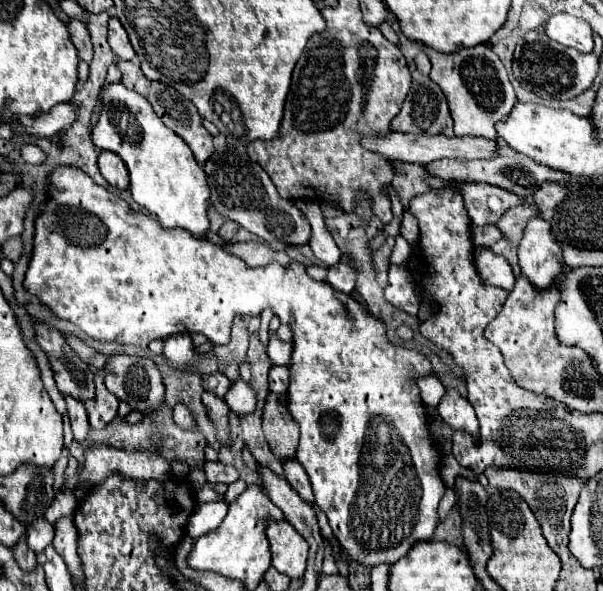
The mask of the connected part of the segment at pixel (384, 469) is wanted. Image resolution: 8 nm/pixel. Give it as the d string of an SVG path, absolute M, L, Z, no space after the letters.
M72 166L56 168L52 172L52 176L50 176L50 182L52 182L50 200L42 206L42 214L36 220L34 254L32 254L30 268L28 268L26 280L24 280L24 286L30 290L32 296L36 296L44 306L54 310L56 316L66 318L72 324L80 326L94 340L118 342L118 344L134 344L134 346L142 346L142 348L146 348L156 338L164 340L164 338L168 338L172 334L194 334L194 332L204 334L214 344L226 344L230 340L230 328L232 328L232 320L234 320L236 314L258 316L266 306L270 306L274 310L274 314L280 316L282 324L288 324L292 328L292 332L294 332L294 352L292 352L292 362L290 362L288 410L292 410L290 414L300 426L300 446L298 446L296 460L308 472L312 488L314 488L316 504L328 516L328 522L330 522L336 538L340 540L342 548L346 550L346 554L352 560L362 562L364 566L372 566L372 564L376 566L376 564L382 564L382 562L394 564L396 560L406 556L406 552L416 542L432 538L432 534L434 534L434 530L438 526L436 508L438 508L438 502L442 500L442 496L446 492L446 486L444 486L444 482L440 478L442 454L438 454L438 442L430 434L424 402L422 402L422 396L420 396L420 388L416 386L416 380L420 376L430 376L432 374L432 364L430 364L426 354L422 354L418 350L408 350L408 348L402 348L402 346L394 346L390 342L388 334L386 334L386 324L380 318L376 318L366 304L356 302L350 294L334 290L328 282L312 280L306 274L306 266L300 264L300 262L292 262L288 268L282 268L278 262L272 262L272 264L262 266L262 268L248 268L244 264L244 260L240 260L238 256L228 254L226 250L210 244L208 240L194 238L186 230L164 230L150 214L134 212L122 198L118 198L116 194L112 194L106 188L98 186L88 174L84 174L82 170L72 168Z

